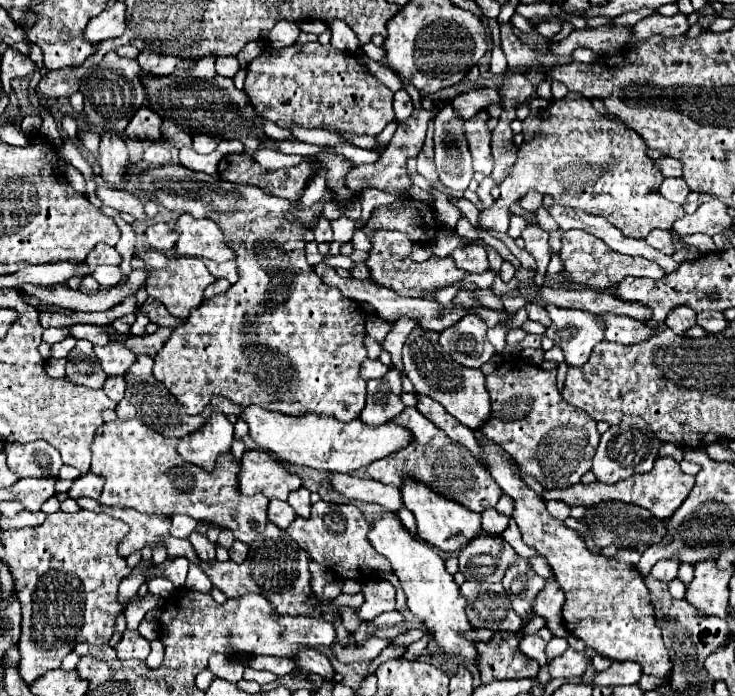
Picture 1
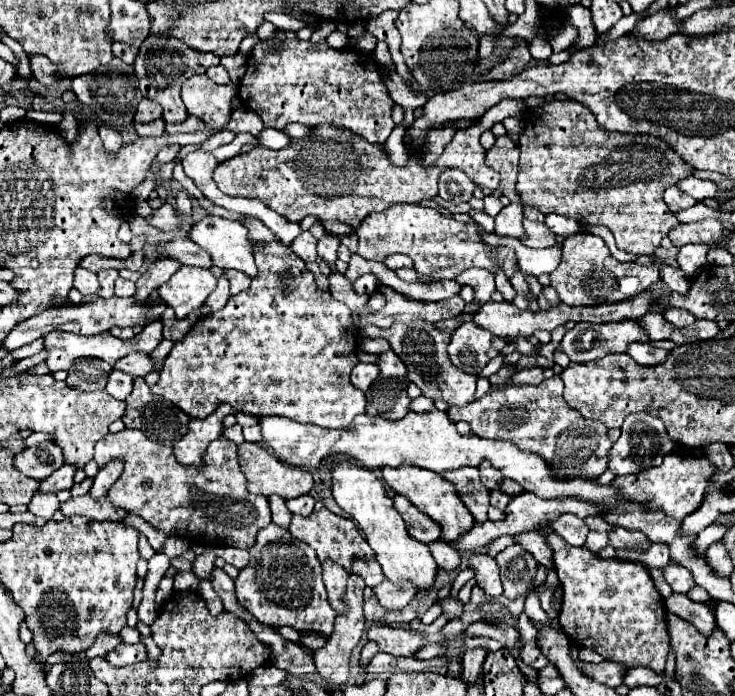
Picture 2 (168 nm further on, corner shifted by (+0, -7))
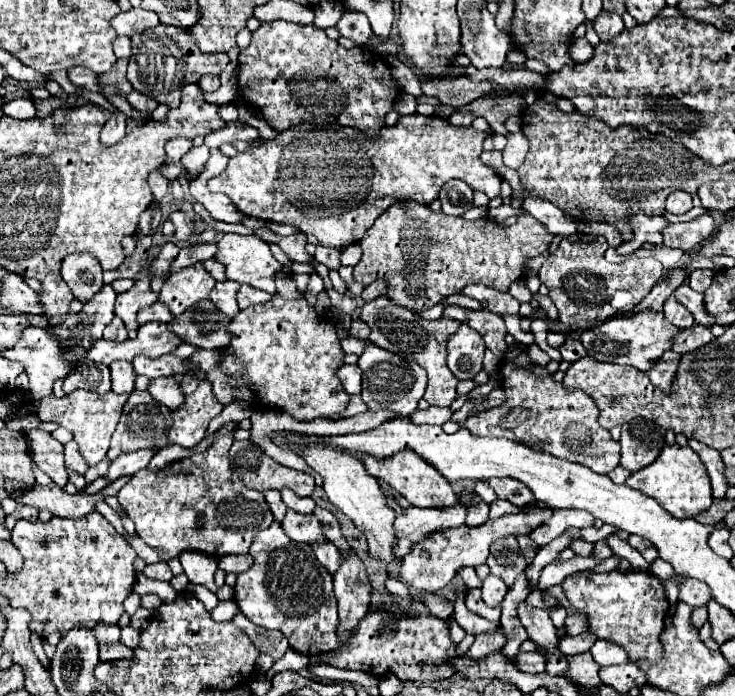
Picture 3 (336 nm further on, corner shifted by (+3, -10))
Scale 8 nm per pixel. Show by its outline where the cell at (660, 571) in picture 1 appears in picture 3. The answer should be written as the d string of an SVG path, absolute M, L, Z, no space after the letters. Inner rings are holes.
M687 578L683 584L681 584L681 590L679 590L679 600L697 608L697 606L707 606L709 600L713 600L711 596L711 590L705 582L699 582L699 580L693 580L693 578Z

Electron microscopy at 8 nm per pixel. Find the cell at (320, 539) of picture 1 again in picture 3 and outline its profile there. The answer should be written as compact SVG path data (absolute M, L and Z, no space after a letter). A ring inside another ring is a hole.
M287 510L285 518L281 520L281 528L295 542L305 542L305 544L325 542L323 534L321 534L321 524L313 514L305 516L295 510Z

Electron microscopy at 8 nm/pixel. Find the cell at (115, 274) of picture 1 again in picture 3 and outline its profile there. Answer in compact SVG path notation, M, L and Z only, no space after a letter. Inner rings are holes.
M149 274L139 276L129 292L117 296L115 316L119 316L129 330L137 330L139 324L129 324L129 322L135 322L137 312L141 308L149 306L149 304L155 304L157 298L159 298L159 294L151 290L151 278L149 278Z

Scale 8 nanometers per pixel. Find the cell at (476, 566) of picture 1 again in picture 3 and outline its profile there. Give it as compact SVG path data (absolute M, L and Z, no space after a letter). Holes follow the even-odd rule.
M487 576L481 590L483 590L483 600L485 600L487 606L501 606L501 602L503 602L509 588L505 586L505 582L501 578Z

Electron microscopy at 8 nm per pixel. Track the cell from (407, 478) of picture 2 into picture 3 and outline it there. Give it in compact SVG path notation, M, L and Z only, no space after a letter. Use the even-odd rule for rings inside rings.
M401 450L399 454L395 454L391 458L375 458L375 456L363 454L361 462L363 462L367 474L371 474L377 480L383 480L391 488L395 488L413 506L419 506L419 508L443 508L443 506L451 506L451 502L457 502L457 496L453 494L451 484L435 470L435 466L431 466L427 460L419 458L419 454L415 454L413 450Z

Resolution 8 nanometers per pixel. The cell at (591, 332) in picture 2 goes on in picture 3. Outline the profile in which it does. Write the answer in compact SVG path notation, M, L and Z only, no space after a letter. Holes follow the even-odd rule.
M641 310L633 316L619 316L611 318L595 330L587 330L581 334L581 342L587 350L589 356L593 356L599 362L611 362L611 364L621 364L621 366L633 366L641 372L651 370L653 362L663 356L665 350L671 350L673 338L679 334L679 328L673 326L671 322L665 320L663 312L655 310Z

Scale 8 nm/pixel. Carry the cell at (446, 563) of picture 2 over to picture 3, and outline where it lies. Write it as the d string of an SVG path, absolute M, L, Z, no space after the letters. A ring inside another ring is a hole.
M463 568L463 570L459 570L459 576L463 578L463 582L469 588L481 588L483 586L483 580L475 574L475 568Z

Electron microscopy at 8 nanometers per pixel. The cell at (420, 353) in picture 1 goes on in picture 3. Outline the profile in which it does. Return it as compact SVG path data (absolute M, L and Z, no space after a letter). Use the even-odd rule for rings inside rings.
M379 296L379 298L363 304L361 312L359 312L359 320L363 320L371 328L369 340L373 344L377 344L379 348L391 350L393 354L399 354L401 358L415 360L415 362L419 362L419 366L423 366L427 370L429 388L425 390L423 398L431 406L449 406L455 400L455 396L457 396L455 388L457 388L459 380L453 376L453 372L445 364L445 360L447 360L445 346L447 346L447 338L461 326L461 322L449 320L449 318L425 320L417 312L393 306L387 296Z

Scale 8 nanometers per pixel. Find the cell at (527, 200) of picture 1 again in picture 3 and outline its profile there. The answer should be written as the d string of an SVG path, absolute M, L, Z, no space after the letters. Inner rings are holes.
M397 202L387 208L361 238L359 244L363 248L363 258L353 268L353 278L363 286L369 286L375 280L383 280L387 282L387 298L393 304L409 308L413 312L421 312L435 304L441 304L447 296L461 292L469 284L483 282L485 286L491 286L499 292L507 292L509 286L521 278L525 260L543 254L551 242L553 234L531 214L519 216L517 224L513 226L499 226L497 222L487 218L469 222L459 216L433 212L429 206L417 202Z

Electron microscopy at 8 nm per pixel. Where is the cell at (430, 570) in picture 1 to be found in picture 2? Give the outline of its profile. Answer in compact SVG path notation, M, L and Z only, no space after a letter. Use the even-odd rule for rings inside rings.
M336 463L336 465L332 465L332 495L334 495L336 503L364 531L364 537L366 537L368 545L374 549L376 561L380 563L386 579L390 579L392 583L398 583L398 585L404 583L404 581L414 583L416 585L414 599L420 605L426 603L426 601L430 601L432 605L440 605L442 607L442 615L448 621L458 619L462 615L464 603L458 597L448 595L444 599L438 599L436 593L432 591L432 589L436 589L438 565L434 563L434 557L430 555L428 547L408 533L406 521L402 519L402 515L398 511L394 511L394 503L392 503L390 491L386 489L384 481L374 471L370 471L366 467L360 467L356 463Z

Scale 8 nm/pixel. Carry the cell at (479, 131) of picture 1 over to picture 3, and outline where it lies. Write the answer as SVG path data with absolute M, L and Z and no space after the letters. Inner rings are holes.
M421 114L401 116L395 126L385 126L379 134L371 138L365 136L361 130L349 126L315 126L303 122L279 132L273 140L263 140L259 146L251 146L249 150L233 156L227 168L207 182L207 188L211 192L229 196L235 208L245 216L291 224L303 234L313 234L321 246L341 250L349 244L359 242L363 234L373 226L377 216L385 212L391 204L407 200L431 204L437 198L439 188L447 180L457 178L467 182L473 190L485 192L489 198L499 196L501 176L479 160L485 138L487 134L473 128L457 128L445 118Z

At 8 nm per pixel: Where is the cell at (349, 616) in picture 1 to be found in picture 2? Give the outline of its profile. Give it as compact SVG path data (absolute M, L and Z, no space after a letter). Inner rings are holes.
M324 561L324 585L328 589L328 601L332 605L332 609L342 615L346 613L344 609L344 591L346 591L346 581L348 581L348 573L342 571L338 565Z

